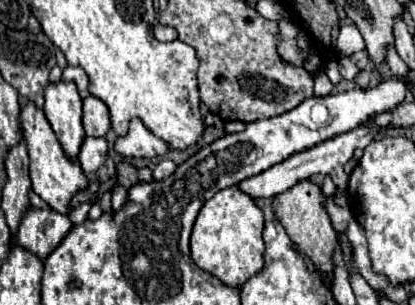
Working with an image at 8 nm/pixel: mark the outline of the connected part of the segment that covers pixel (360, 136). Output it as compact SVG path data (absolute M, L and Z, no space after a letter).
M359 126L353 132L345 132L341 136L335 136L333 140L325 140L305 152L297 152L297 154L289 156L287 160L271 166L269 170L243 180L237 188L241 188L241 192L245 192L251 198L273 198L273 196L289 190L291 186L295 186L297 182L307 180L313 174L329 174L339 188L347 188L349 176L343 172L343 166L345 166L345 162L349 162L353 158L355 148L365 148L365 140L373 140L373 132L367 126Z

